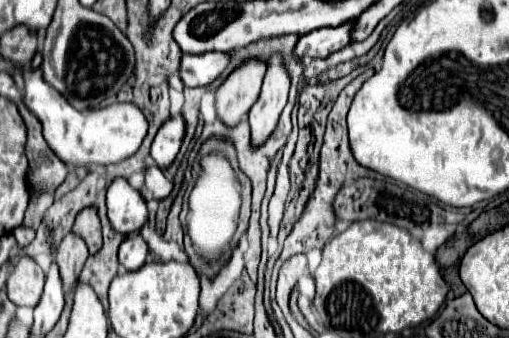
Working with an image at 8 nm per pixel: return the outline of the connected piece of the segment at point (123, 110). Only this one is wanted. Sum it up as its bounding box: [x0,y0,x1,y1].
[21,65,149,165]

